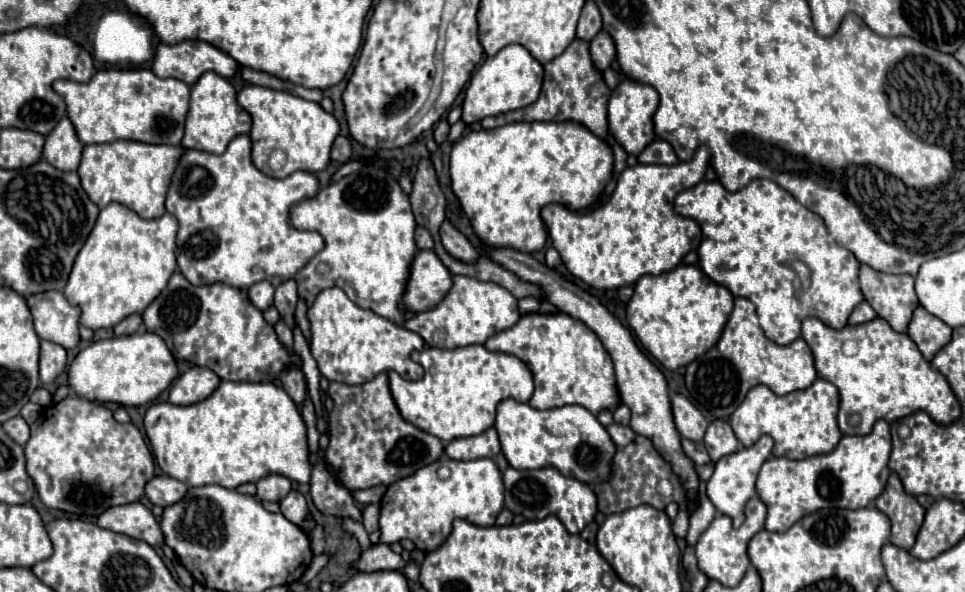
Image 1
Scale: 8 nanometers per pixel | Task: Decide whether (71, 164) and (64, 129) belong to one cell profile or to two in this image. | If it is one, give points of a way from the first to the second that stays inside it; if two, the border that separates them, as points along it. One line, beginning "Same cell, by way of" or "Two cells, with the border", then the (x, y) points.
Same cell, by way of (70, 146)

